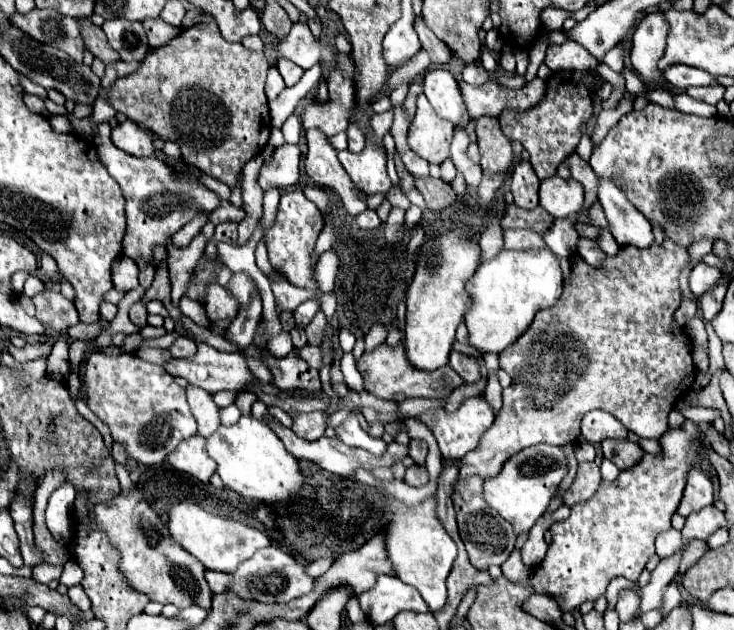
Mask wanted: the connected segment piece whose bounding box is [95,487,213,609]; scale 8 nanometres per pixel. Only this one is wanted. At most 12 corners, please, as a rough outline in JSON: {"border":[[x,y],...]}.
{"border":[[133,487],[95,505],[151,601],[211,607],[205,567]]}

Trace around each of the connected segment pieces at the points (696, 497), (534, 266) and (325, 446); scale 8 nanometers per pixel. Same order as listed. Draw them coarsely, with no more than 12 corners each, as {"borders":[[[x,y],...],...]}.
{"borders":[[[695,465],[677,513],[689,517],[713,503],[713,485]],[[549,247],[503,249],[467,289],[471,345],[501,353],[563,289]],[[269,427],[299,461],[349,477],[357,467],[393,465],[395,455],[409,455],[397,441],[377,459],[337,437],[305,441],[291,429]]]}

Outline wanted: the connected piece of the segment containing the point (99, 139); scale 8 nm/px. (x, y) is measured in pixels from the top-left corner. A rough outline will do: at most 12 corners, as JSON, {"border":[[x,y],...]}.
{"border":[[93,127],[127,201],[123,253],[155,277],[153,251],[221,205],[215,191],[155,157],[131,157]]}

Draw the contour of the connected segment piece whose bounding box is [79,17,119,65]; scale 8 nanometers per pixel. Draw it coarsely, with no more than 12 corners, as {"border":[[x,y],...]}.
{"border":[[89,17],[79,19],[85,47],[105,65],[119,59],[103,29]]}

